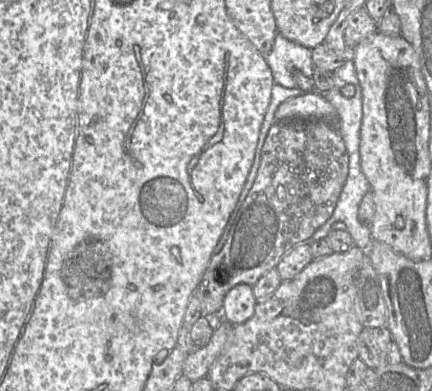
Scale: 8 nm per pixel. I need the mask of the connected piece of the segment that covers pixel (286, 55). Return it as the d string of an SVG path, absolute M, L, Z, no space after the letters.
M279 33L265 61L272 72L274 83L285 88L296 88L294 71L301 71L309 78L313 76L312 50L289 41Z

